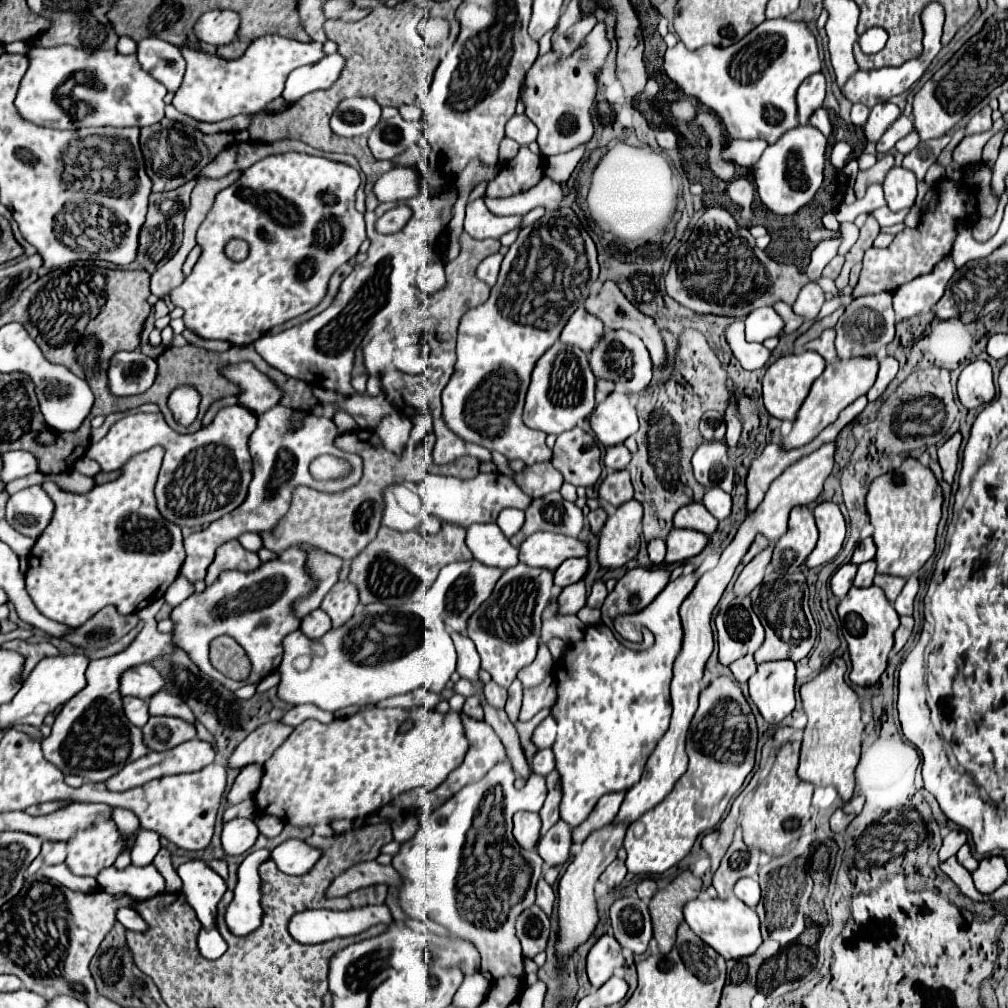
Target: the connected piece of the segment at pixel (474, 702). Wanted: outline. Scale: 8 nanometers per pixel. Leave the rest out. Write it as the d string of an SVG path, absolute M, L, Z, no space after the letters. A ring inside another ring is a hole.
M469 696L469 698L465 700L463 712L465 712L469 718L473 718L473 720L481 720L481 704L479 704L479 698Z

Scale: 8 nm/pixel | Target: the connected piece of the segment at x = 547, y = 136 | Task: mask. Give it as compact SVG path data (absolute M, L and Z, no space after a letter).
M599 22L585 38L581 48L577 48L569 58L559 58L555 52L547 52L545 56L537 58L533 68L527 72L523 90L523 102L527 106L525 114L539 128L537 144L545 158L569 152L591 140L593 122L589 110L597 92L595 74L603 66L607 54L609 40L605 36L605 26Z

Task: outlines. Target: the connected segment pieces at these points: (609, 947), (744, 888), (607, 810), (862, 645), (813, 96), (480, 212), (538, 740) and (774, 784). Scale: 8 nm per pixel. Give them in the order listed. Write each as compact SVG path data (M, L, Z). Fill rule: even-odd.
M603 934L595 946L587 954L587 976L593 988L603 986L617 968L623 966L623 954L621 954L619 942L613 938L613 934Z
M739 878L737 884L735 884L735 896L739 900L743 900L749 908L755 908L759 898L761 898L761 890L759 890L757 880L753 880L753 878Z
M621 790L617 794L601 796L601 802L597 802L597 806L593 808L593 814L589 814L589 818L573 830L573 842L583 842L593 830L613 822L617 812L619 812L619 806L621 806L623 798L625 798L625 790Z
M853 586L847 592L847 596L839 602L837 612L841 618L841 626L843 626L843 636L849 644L849 652L851 652L853 670L851 670L849 678L857 686L873 686L879 680L879 676L885 672L887 656L893 648L893 634L899 626L899 614L887 602L883 590L877 586L869 586L869 588Z
M819 72L809 76L797 90L797 116L801 126L809 124L813 110L821 108L823 98L825 98L825 76Z
M471 202L467 204L467 216L465 216L465 232L469 232L473 238L501 238L515 226L519 226L521 216L495 216L487 210L483 202Z
M549 714L539 726L537 726L537 730L535 730L535 734L533 734L533 744L541 750L541 748L551 748L553 746L553 742L555 742L555 738L557 738L557 722L555 722L555 718Z
M795 740L779 748L773 770L755 790L755 796L745 808L741 818L743 842L747 846L755 846L763 852L769 852L769 856L781 856L785 848L801 836L805 822L809 822L811 818L809 808L811 808L811 796L815 786L809 782L803 782L797 775L799 748L801 748L801 742L795 742Z

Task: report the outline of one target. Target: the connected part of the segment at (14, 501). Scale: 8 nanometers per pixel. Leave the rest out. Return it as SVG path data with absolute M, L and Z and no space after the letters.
M29 486L9 496L5 506L7 522L23 536L37 538L53 516L53 502L41 486Z

